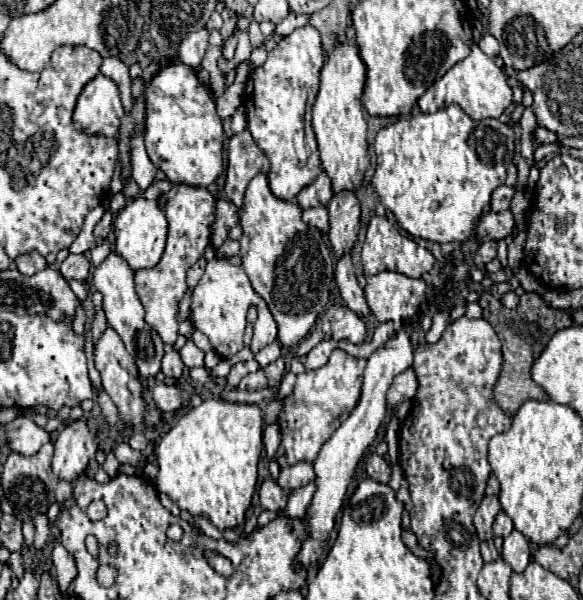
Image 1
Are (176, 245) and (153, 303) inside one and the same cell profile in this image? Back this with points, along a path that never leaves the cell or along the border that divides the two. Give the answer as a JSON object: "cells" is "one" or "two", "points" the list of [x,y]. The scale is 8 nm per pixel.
{"cells":"one","points":[[166,273]]}

